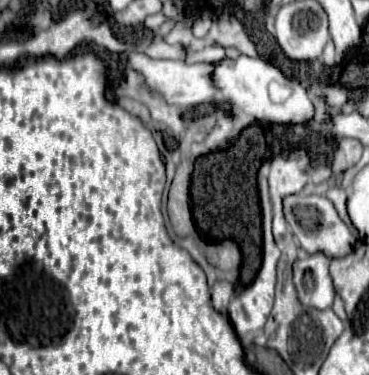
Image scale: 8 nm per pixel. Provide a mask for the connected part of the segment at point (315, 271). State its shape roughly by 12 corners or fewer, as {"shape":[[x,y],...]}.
{"shape":[[324,253],[294,263],[304,307],[330,309],[336,297]]}

